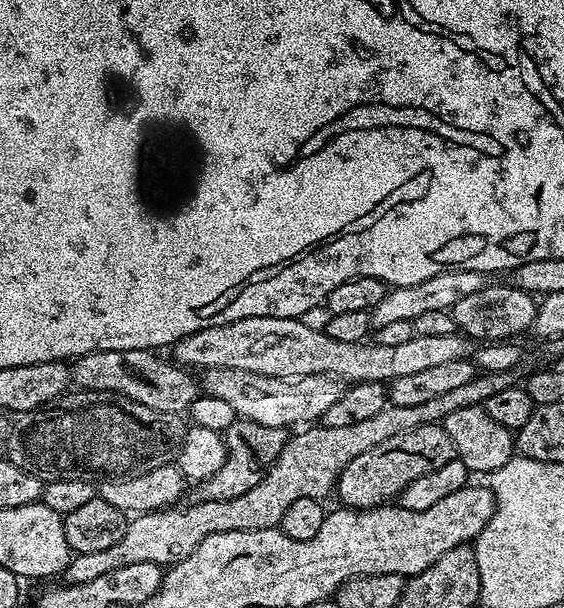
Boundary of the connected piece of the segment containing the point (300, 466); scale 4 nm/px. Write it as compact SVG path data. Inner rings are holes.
M481 372L470 383L445 391L444 394L430 399L427 403L418 403L418 407L398 407L387 404L378 415L365 419L363 423L354 423L350 427L326 427L317 424L305 428L295 437L289 436L282 447L278 459L264 472L264 478L258 487L250 487L246 495L238 495L234 499L221 501L198 501L189 504L189 509L169 507L159 509L157 513L138 513L129 520L126 535L118 539L106 551L90 551L73 556L67 570L67 576L75 583L90 583L90 579L98 579L98 575L106 575L106 571L118 571L118 567L130 567L130 563L154 563L161 567L171 567L190 556L206 539L206 535L218 535L226 531L258 531L274 529L279 526L282 514L297 499L324 499L336 487L336 481L342 475L346 463L358 459L370 447L378 447L385 439L394 435L402 435L402 431L410 431L414 427L435 425L443 422L450 411L462 411L462 407L483 406L494 391L502 391L509 385L507 373Z

